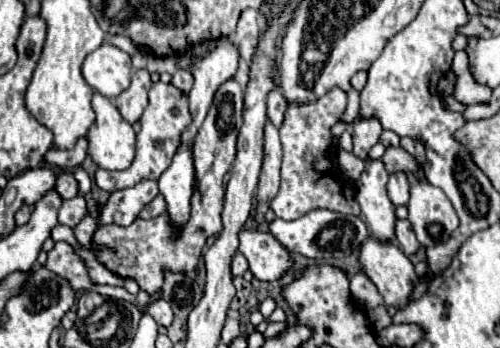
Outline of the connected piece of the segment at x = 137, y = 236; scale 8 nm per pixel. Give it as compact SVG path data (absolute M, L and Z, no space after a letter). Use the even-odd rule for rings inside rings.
M229 78L223 82L213 98L211 110L199 128L193 156L195 156L195 194L191 198L191 218L187 222L187 228L181 230L181 236L171 240L171 224L167 220L167 214L143 220L137 218L131 226L101 226L95 232L95 256L97 260L107 266L111 272L119 274L121 278L133 278L137 280L139 288L145 292L155 292L163 286L163 272L189 272L195 270L201 250L205 246L207 236L219 234L223 230L221 224L221 212L223 212L223 176L231 168L231 160L235 156L235 140L239 132L239 124L243 124L241 118L243 112L243 88L235 78Z

